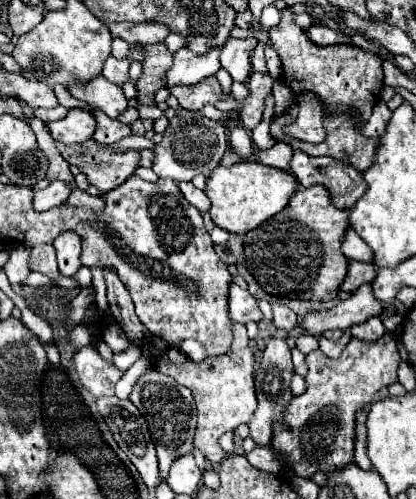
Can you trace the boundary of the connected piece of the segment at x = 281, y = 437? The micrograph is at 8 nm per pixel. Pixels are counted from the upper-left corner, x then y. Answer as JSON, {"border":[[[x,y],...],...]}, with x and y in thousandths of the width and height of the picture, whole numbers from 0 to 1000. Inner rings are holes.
{"border":[[[938,669],[899,689],[846,677],[817,717],[784,717],[769,701],[736,713],[745,733],[736,749],[736,786],[712,794],[688,814],[678,838],[659,838],[654,898],[688,914],[688,934],[726,958],[750,958],[760,946],[827,938],[851,914],[851,830],[894,806],[913,778],[957,762],[952,741],[962,709]]]}

